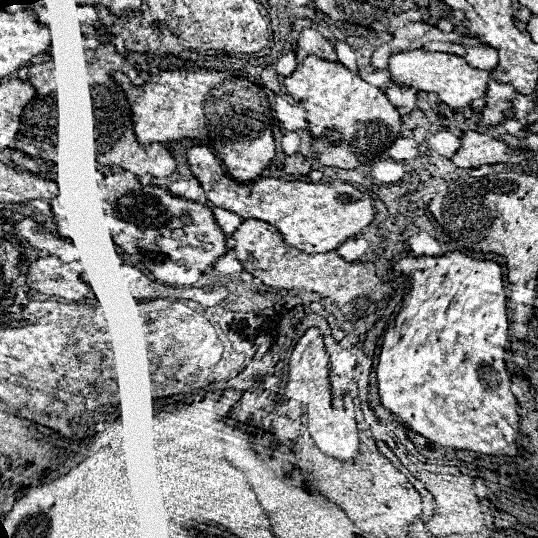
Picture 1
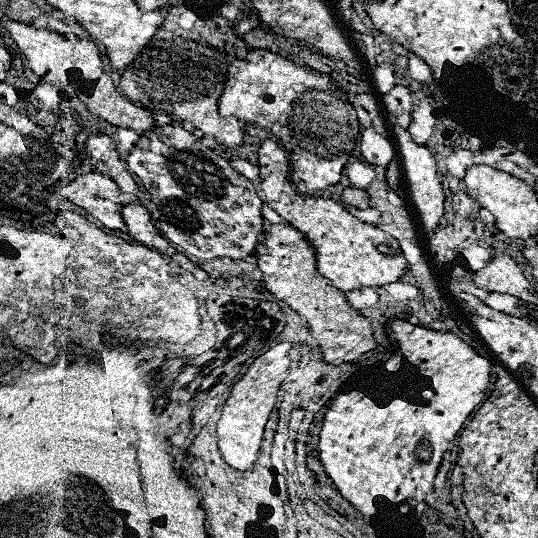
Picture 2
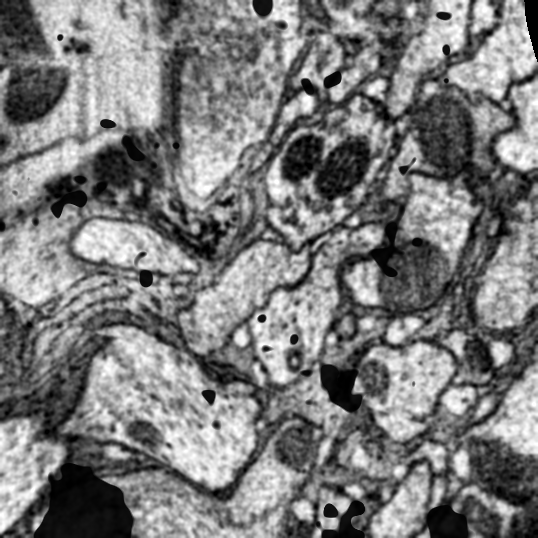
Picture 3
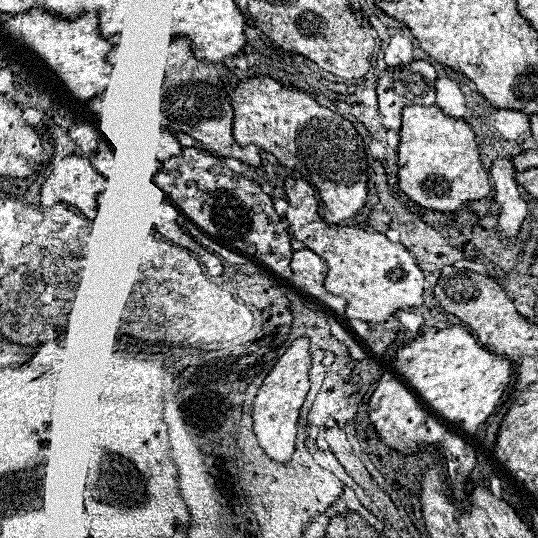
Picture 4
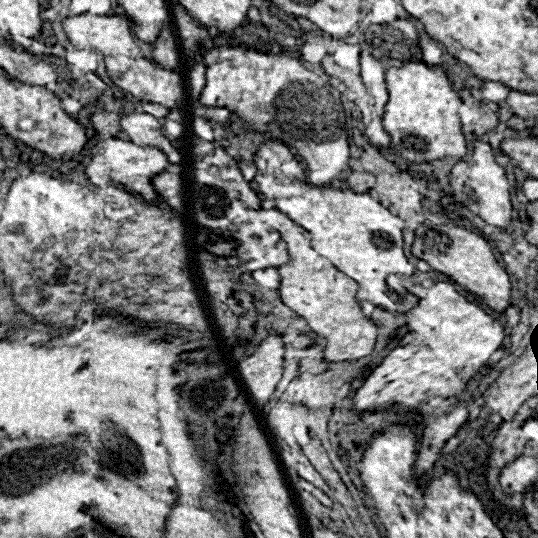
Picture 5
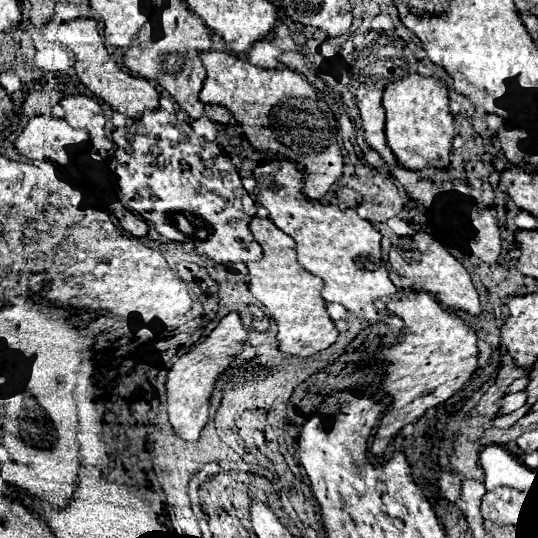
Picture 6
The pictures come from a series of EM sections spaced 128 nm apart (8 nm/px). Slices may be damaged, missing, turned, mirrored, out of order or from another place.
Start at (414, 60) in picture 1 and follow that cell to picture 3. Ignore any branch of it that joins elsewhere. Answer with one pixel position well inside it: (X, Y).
(406, 514)

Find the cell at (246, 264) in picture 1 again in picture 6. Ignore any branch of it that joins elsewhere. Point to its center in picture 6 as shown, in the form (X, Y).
(291, 293)

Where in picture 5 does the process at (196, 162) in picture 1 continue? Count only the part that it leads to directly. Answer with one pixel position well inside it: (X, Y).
(353, 231)

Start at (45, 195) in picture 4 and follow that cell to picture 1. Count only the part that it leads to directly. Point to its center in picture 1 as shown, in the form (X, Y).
(49, 276)

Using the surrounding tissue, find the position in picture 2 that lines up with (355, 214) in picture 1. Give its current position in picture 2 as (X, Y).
(381, 263)

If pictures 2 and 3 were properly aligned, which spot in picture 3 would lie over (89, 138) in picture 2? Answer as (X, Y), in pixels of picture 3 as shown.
(376, 51)

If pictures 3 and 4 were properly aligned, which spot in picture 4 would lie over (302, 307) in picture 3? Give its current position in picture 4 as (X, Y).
(345, 259)

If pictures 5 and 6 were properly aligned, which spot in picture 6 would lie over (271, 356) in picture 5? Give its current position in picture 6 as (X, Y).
(230, 343)

